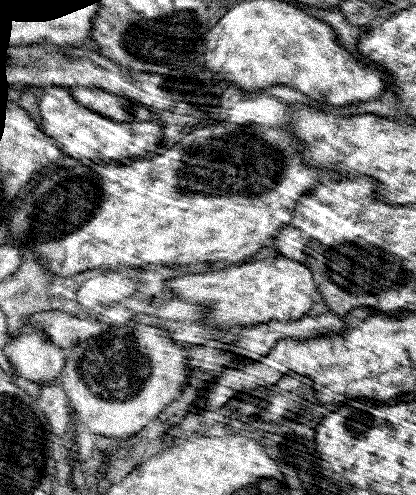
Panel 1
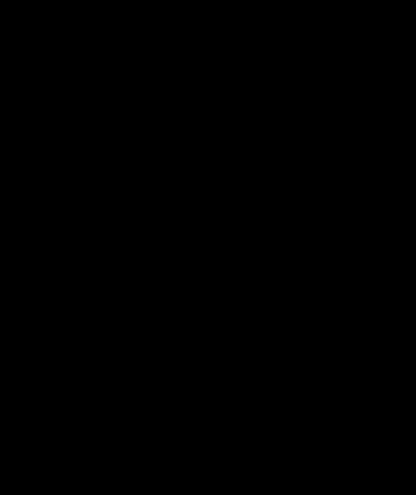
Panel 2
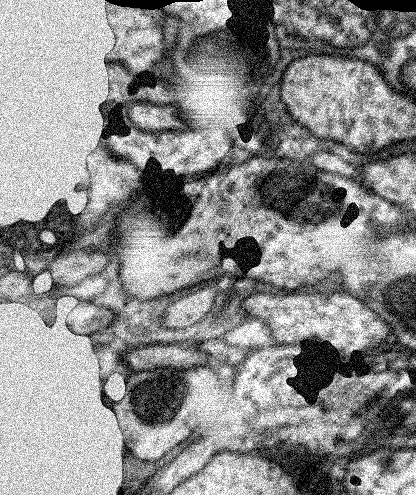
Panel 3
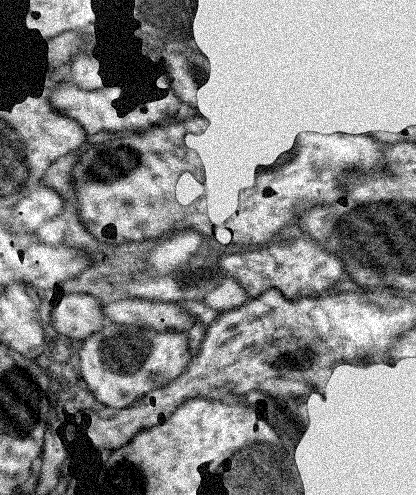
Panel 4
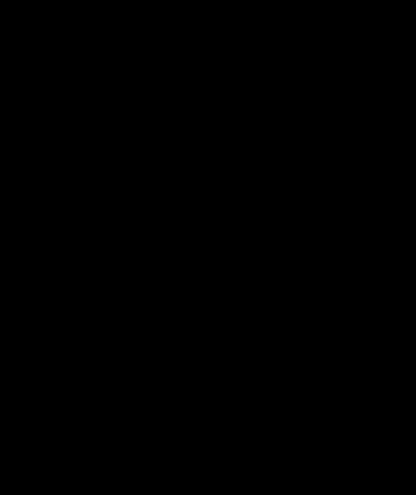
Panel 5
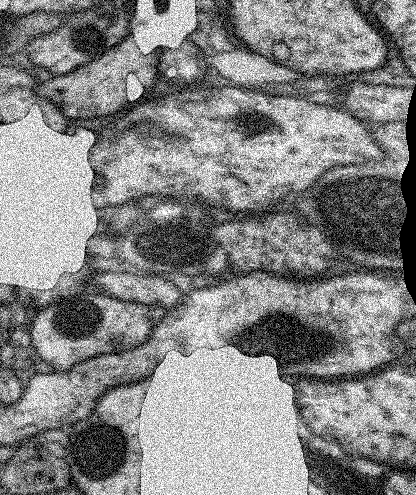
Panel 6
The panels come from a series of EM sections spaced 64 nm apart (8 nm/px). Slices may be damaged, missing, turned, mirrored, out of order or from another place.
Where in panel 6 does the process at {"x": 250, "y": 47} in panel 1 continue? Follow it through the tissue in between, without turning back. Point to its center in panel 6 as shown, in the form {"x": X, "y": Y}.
{"x": 321, "y": 34}

